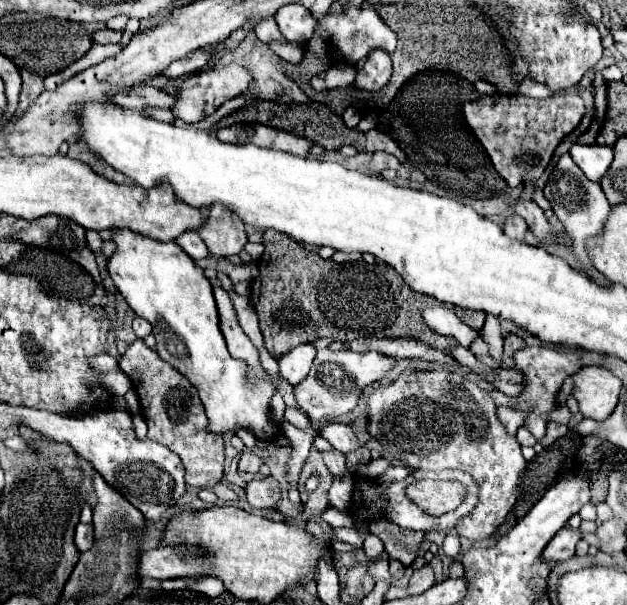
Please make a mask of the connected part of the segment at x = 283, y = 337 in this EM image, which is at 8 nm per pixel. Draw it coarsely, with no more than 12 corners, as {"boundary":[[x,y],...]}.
{"boundary":[[263,233],[251,303],[275,359],[319,337],[421,341],[411,291],[379,259],[337,265]]}

